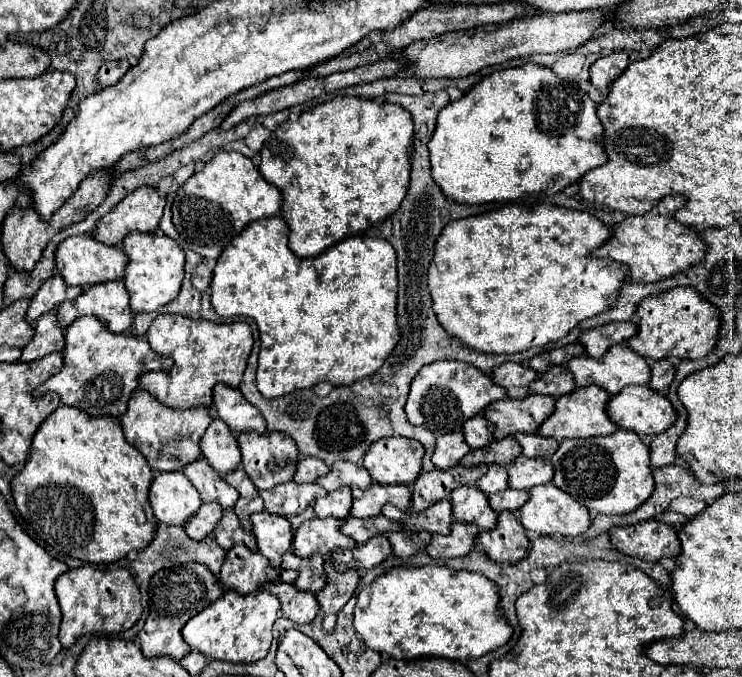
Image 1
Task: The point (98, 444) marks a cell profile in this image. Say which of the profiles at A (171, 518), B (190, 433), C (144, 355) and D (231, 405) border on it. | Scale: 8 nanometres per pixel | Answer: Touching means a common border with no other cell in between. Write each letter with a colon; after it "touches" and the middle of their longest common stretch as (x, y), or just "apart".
A: touches (148, 500)
B: touches (135, 447)
C: touches (87, 413)
D: apart

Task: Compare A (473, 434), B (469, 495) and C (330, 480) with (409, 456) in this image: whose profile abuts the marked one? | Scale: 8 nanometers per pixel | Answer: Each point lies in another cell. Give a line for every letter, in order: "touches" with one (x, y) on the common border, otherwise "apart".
A: apart
B: apart
C: touches (368, 472)

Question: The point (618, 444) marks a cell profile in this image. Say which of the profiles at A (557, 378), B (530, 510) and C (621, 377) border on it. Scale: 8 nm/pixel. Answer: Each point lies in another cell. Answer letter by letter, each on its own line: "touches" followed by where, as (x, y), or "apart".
A: apart
B: touches (572, 497)
C: apart

